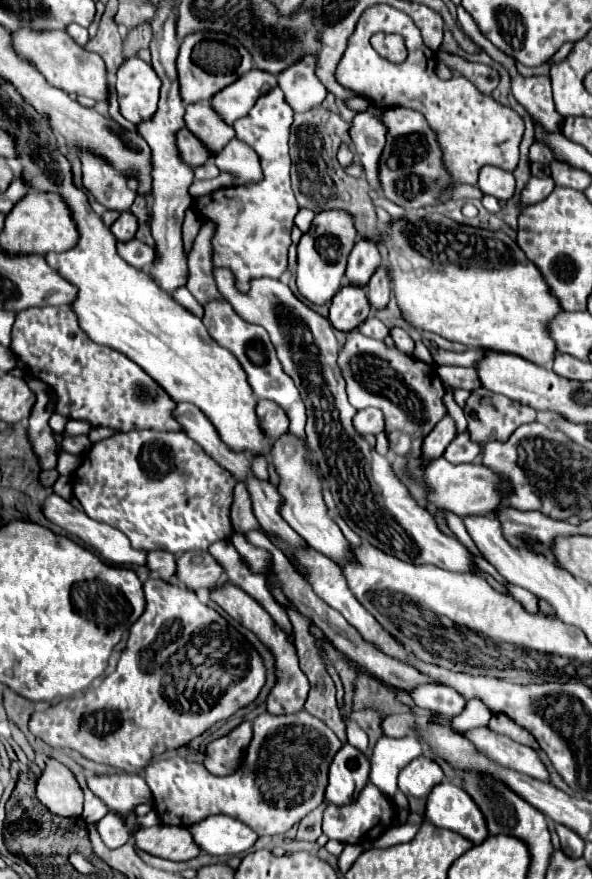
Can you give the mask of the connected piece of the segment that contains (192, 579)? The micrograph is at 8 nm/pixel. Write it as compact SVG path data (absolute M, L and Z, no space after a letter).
M185 552L177 558L177 578L189 590L219 588L219 584L227 584L227 574L209 552Z

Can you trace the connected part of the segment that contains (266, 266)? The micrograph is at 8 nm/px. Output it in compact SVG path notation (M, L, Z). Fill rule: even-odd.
M275 86L271 92L263 94L255 102L255 106L251 108L251 112L233 124L237 138L243 140L245 144L249 144L257 152L257 156L261 160L261 168L263 168L263 180L253 186L223 188L223 190L215 190L211 194L193 198L197 214L209 218L215 224L215 234L211 238L213 266L215 268L231 268L231 274L235 276L235 288L239 288L239 292L247 292L247 284L255 278L263 278L263 276L265 278L281 278L287 270L287 250L291 246L289 236L291 236L291 228L293 228L293 218L299 210L297 200L291 190L290 179L291 160L288 142L293 116L294 112L287 106L279 86Z

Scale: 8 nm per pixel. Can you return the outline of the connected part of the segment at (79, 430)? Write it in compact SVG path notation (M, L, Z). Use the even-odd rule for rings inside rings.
M69 420L67 428L65 428L65 436L69 434L87 434L91 430L91 424L87 424L85 420Z

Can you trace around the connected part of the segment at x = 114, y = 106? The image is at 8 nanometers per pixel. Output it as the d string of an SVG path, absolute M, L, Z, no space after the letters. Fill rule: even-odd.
M111 86L111 96L107 98L109 100L109 116L113 120L117 120L117 124L123 124L123 128L131 128L131 132L137 132L137 126L127 122L121 114L119 114L119 104L117 104L117 96L115 96L115 86Z

